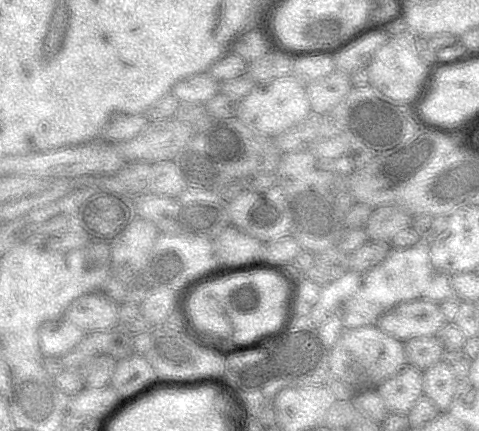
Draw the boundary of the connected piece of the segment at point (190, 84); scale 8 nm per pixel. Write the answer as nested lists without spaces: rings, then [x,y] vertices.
[[[208,72],[178,81],[171,93],[180,101],[205,103],[219,93],[220,82]]]

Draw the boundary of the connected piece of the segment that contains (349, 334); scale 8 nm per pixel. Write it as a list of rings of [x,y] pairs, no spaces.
[[[375,326],[343,329],[330,351],[326,387],[336,400],[351,401],[357,394],[376,389],[408,364],[404,343]]]

